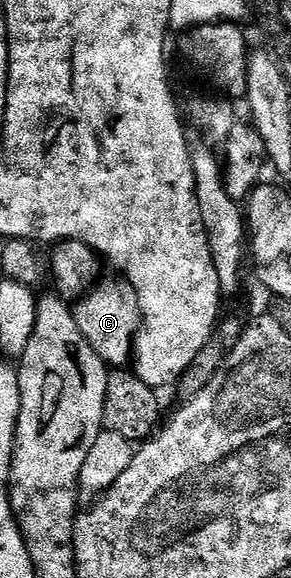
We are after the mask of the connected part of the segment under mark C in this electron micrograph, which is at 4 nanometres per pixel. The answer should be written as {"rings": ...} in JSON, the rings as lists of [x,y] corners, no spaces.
{"rings":[[[103,281],[79,306],[73,307],[76,328],[92,344],[96,356],[106,362],[107,367],[122,368],[131,361],[134,353],[134,338],[142,325],[142,313],[138,303],[138,291],[129,282]]]}

